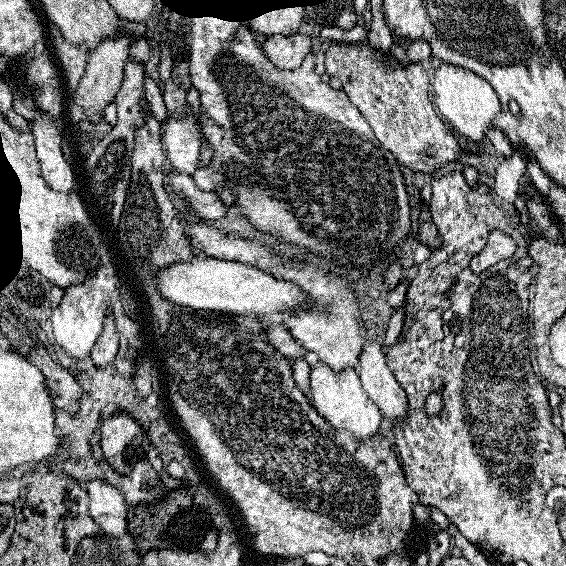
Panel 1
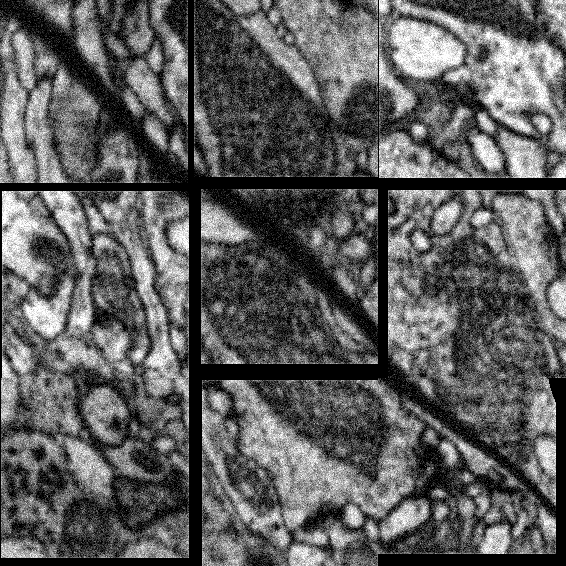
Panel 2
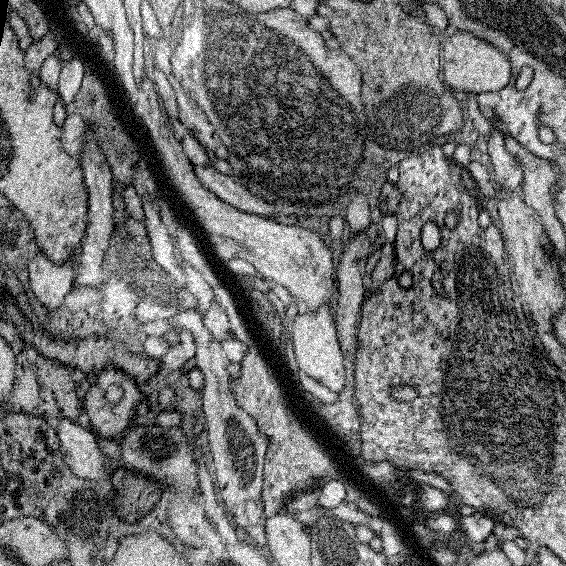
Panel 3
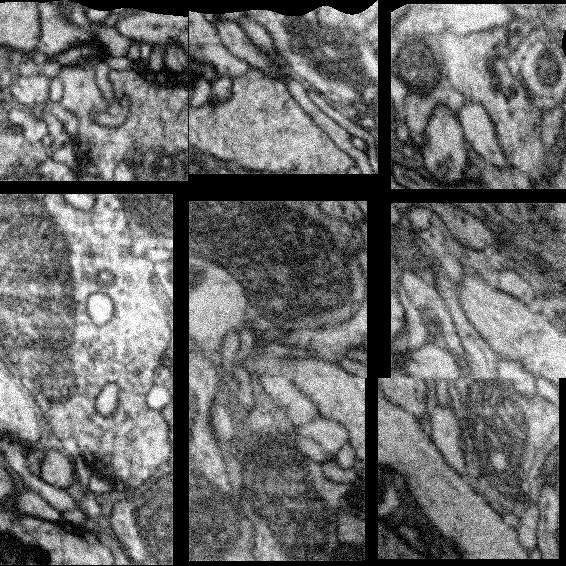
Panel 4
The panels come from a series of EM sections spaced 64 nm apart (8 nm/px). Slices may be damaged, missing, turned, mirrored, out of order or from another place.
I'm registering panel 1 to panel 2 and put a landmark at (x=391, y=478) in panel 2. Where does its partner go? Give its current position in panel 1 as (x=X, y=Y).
(x=390, y=549)

